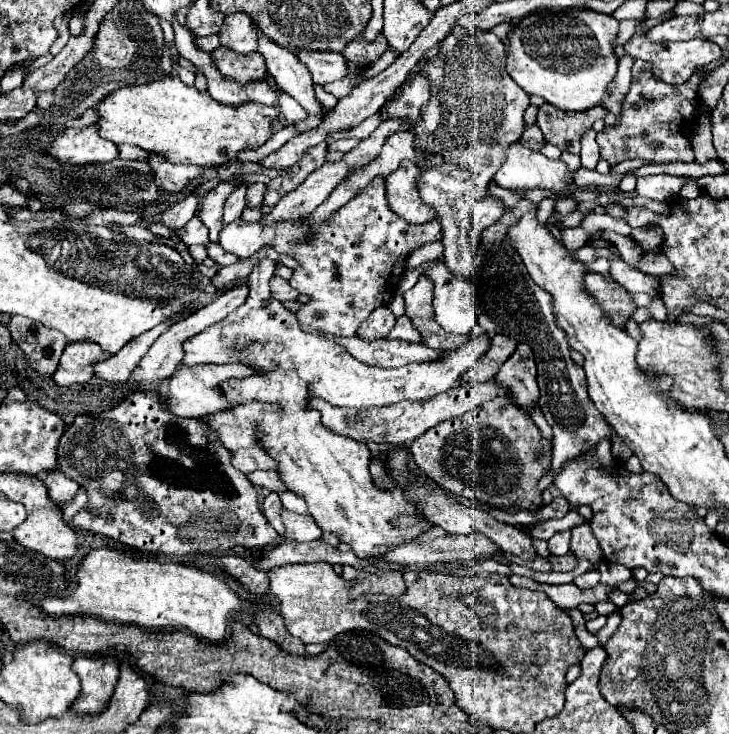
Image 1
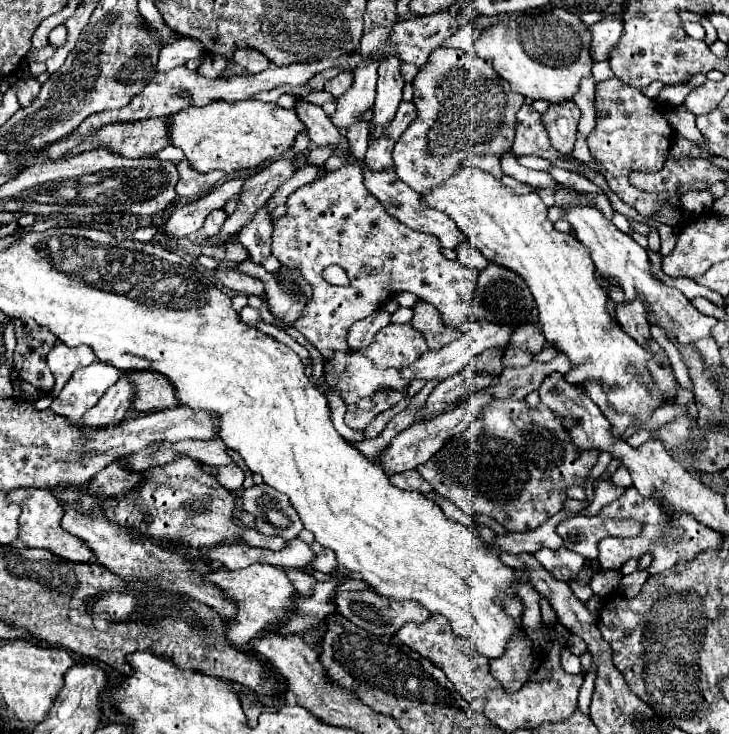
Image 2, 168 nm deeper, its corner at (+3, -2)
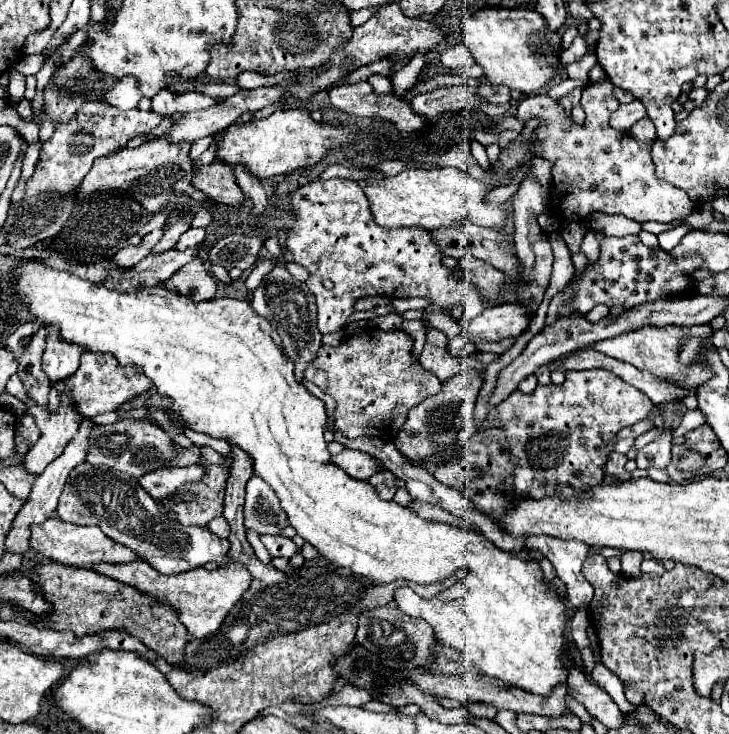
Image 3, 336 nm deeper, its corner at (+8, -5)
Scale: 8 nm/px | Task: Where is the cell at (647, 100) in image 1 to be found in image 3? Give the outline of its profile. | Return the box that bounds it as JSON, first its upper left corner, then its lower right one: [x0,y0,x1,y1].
[516,82,694,224]

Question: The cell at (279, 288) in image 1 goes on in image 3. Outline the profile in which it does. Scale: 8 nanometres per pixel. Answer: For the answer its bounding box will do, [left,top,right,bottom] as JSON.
[164,256,218,300]

